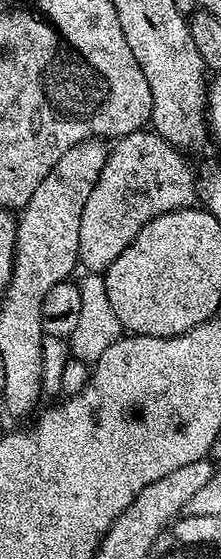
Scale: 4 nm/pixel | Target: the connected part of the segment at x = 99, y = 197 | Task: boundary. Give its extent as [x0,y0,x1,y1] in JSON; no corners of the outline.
[79,128,197,271]

